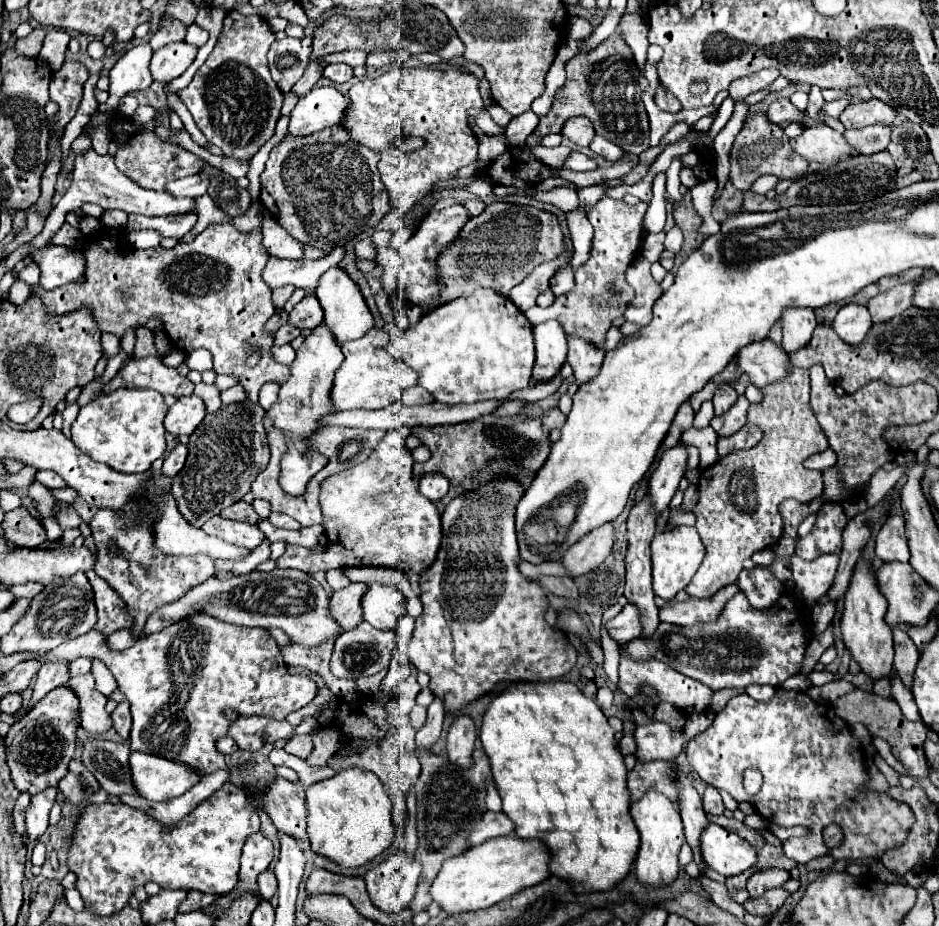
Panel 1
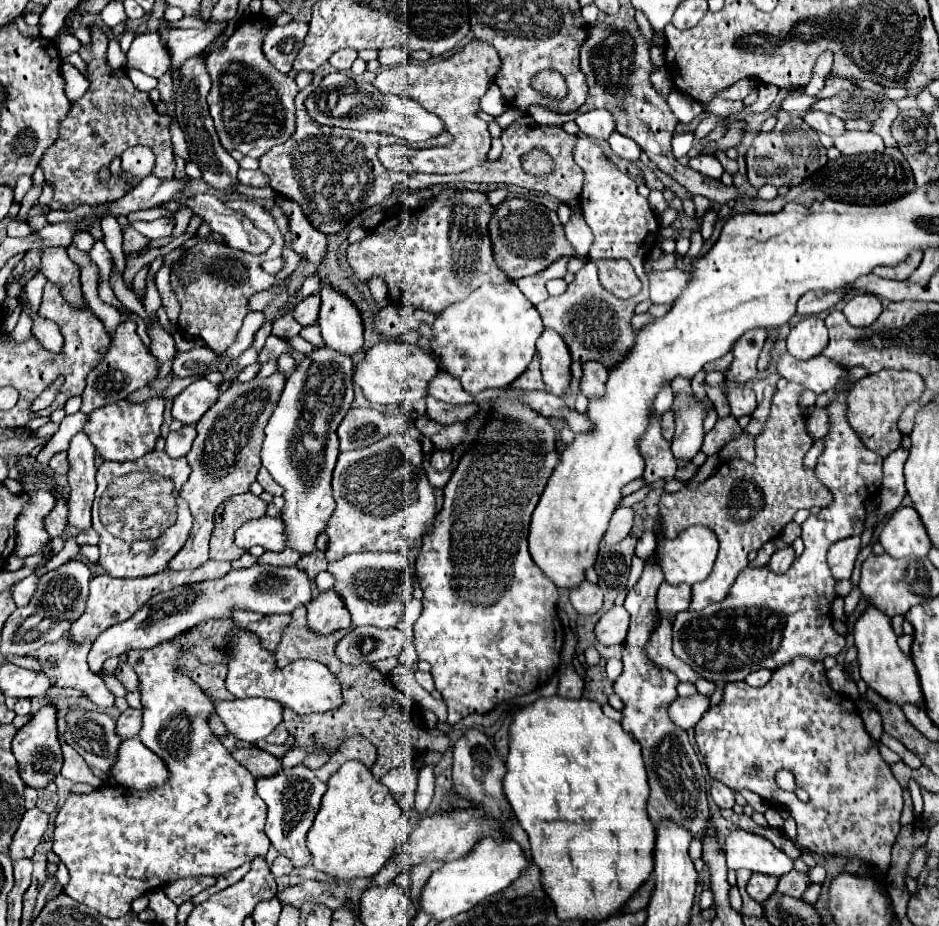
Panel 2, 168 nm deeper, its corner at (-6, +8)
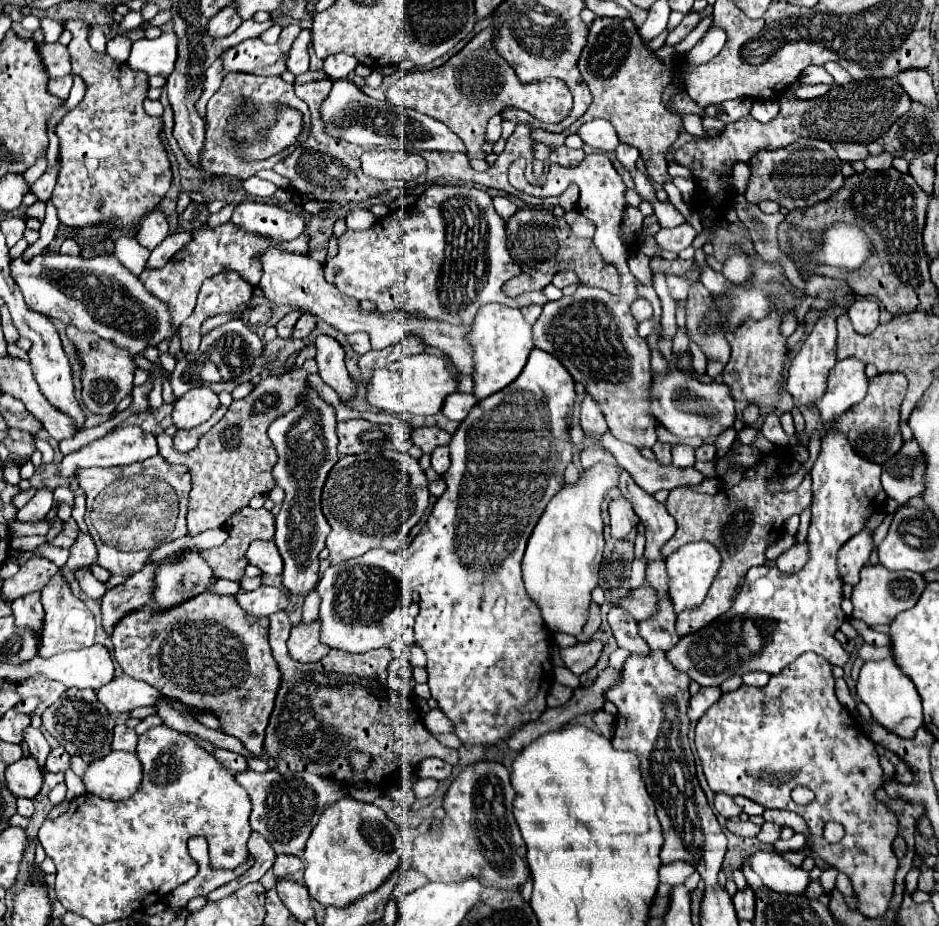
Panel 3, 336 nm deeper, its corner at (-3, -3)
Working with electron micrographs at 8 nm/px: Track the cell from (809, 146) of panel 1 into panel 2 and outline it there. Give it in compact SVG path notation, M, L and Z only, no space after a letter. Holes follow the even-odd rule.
M844 130L844 134L834 138L834 148L838 148L842 156L850 156L850 154L858 154L858 152L882 152L884 142L874 132Z

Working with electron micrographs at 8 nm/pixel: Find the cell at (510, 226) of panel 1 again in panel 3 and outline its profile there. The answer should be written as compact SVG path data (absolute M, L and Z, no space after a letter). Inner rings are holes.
M513 215L507 221L507 247L513 255L513 259L523 267L523 273L505 285L505 293L509 297L517 297L525 291L539 291L539 289L547 287L551 283L553 275L563 269L575 271L579 275L579 281L585 285L601 287L609 293L619 291L617 269L613 265L605 263L601 259L601 255L597 255L597 249L593 247L591 239L573 239L573 235L569 235L569 225L563 219L559 225L547 225L547 223L525 225L525 219L519 219L517 215Z

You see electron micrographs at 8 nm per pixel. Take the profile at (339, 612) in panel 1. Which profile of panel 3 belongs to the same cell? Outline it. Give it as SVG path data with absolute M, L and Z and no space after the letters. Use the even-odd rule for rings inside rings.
M313 621L309 625L299 623L291 629L291 637L287 639L289 655L297 663L315 663L323 659L329 653L329 647L319 643L319 621Z

